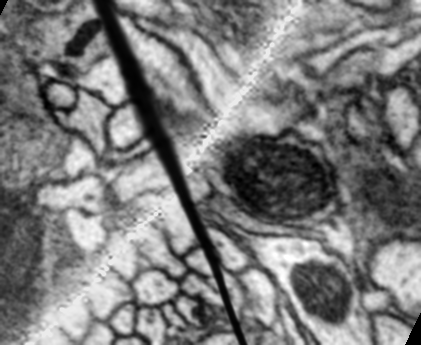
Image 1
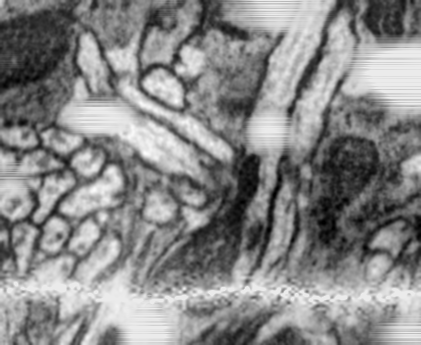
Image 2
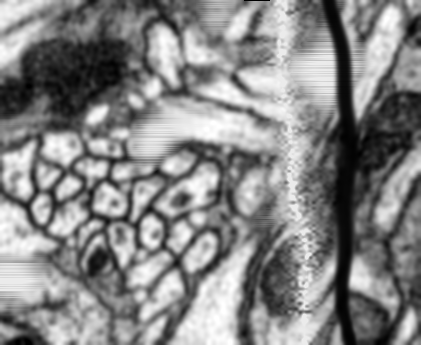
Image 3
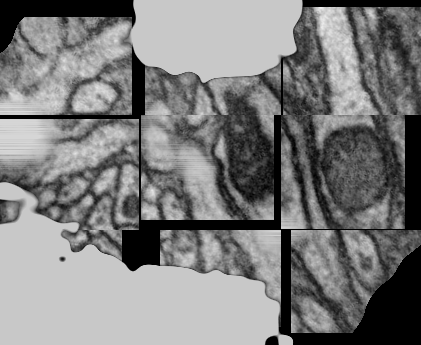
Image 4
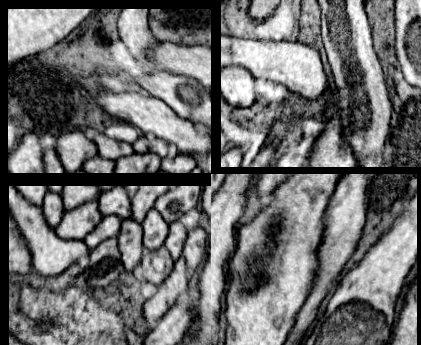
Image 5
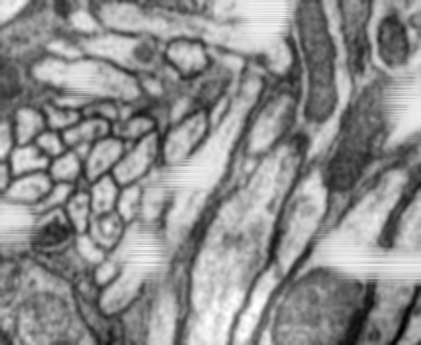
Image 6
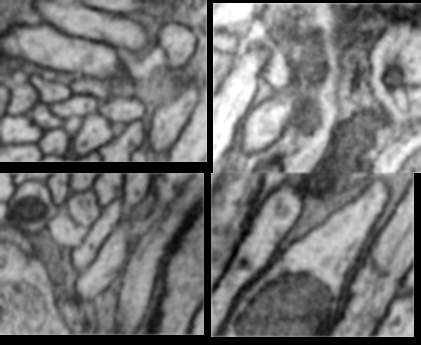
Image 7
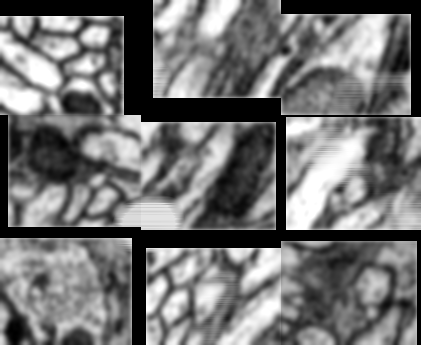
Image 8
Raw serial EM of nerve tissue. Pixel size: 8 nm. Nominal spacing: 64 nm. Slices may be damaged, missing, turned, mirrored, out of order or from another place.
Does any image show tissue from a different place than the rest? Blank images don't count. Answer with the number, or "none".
none

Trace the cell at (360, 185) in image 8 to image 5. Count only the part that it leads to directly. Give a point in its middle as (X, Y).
(303, 69)

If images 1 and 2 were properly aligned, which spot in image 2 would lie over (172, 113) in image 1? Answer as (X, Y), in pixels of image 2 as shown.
(248, 170)

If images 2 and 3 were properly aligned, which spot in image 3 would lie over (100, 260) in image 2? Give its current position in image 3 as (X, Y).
(199, 261)

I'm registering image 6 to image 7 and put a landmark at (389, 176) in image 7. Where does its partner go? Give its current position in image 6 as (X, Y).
(404, 168)

